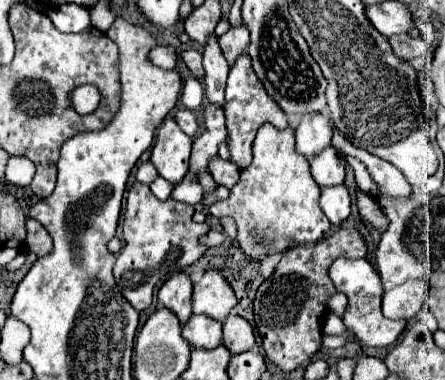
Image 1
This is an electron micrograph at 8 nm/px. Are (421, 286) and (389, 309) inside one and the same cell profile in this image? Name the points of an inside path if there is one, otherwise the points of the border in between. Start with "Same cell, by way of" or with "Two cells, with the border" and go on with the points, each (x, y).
Same cell, by way of (394, 303)

